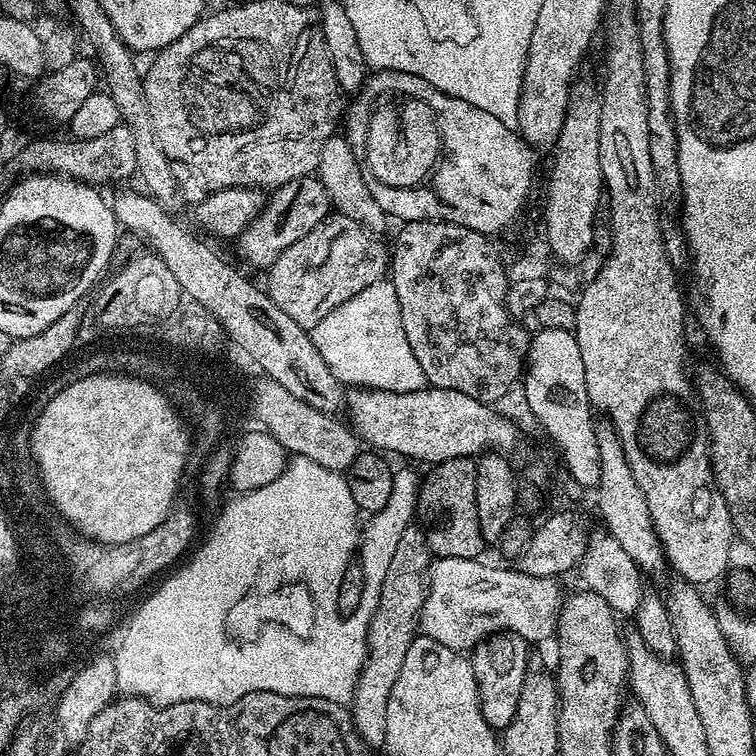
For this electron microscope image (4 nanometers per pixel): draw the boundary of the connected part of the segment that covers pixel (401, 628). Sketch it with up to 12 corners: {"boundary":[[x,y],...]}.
{"boundary":[[406,528],[368,623],[350,711],[384,748],[386,702],[418,635],[434,557]]}

